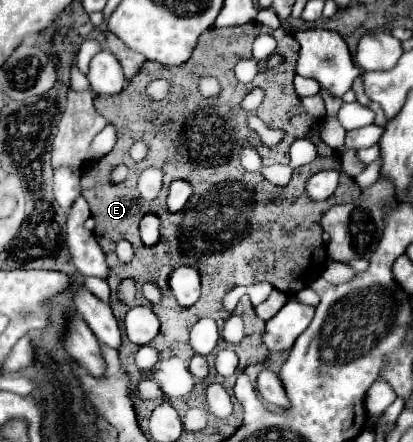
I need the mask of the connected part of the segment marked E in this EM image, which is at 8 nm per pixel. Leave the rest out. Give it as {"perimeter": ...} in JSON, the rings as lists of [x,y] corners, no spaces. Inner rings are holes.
{"perimeter":[[[256,21],[240,25],[238,33],[234,33],[234,29],[208,29],[206,33],[202,33],[192,57],[184,65],[164,67],[164,65],[146,61],[142,71],[126,85],[126,89],[122,89],[116,95],[98,95],[94,99],[96,111],[116,127],[118,143],[108,155],[104,155],[102,159],[98,159],[86,169],[86,177],[82,177],[82,197],[90,203],[92,217],[96,219],[94,235],[102,251],[106,253],[106,263],[110,269],[108,285],[112,289],[112,309],[114,309],[114,317],[118,319],[118,325],[124,327],[124,315],[126,315],[126,305],[116,299],[116,285],[120,285],[122,279],[132,277],[136,283],[156,281],[160,283],[164,293],[162,301],[156,307],[158,319],[162,323],[162,331],[156,335],[156,339],[150,341],[150,345],[156,347],[156,351],[160,353],[158,365],[150,371],[136,369],[134,353],[138,351],[138,347],[132,345],[130,341],[126,341],[128,347],[118,349],[120,363],[130,379],[130,389],[136,389],[136,381],[140,379],[156,381],[162,393],[168,397],[168,403],[180,415],[184,415],[190,407],[208,407],[204,393],[210,381],[204,383],[202,379],[194,377],[188,371],[188,363],[194,357],[194,349],[190,345],[186,349],[190,327],[202,317],[210,317],[216,323],[224,323],[228,319],[228,311],[224,311],[222,299],[230,289],[238,285],[268,281],[274,289],[284,293],[296,293],[308,287],[314,279],[322,275],[328,261],[324,257],[320,217],[332,205],[352,203],[360,197],[360,187],[356,185],[356,181],[340,171],[338,151],[332,147],[326,147],[320,141],[322,121],[308,117],[296,105],[292,73],[296,73],[294,65],[298,59],[298,49],[300,45],[292,33],[284,31],[282,27],[272,31],[266,25],[260,25]],[[262,33],[268,33],[278,41],[276,53],[282,55],[284,59],[272,71],[264,71],[260,65],[260,73],[256,75],[256,79],[244,85],[234,77],[234,65],[240,59],[252,59],[252,41]],[[200,77],[216,77],[222,85],[220,95],[214,99],[204,99],[198,91]],[[152,79],[166,79],[172,85],[170,95],[160,103],[152,101],[146,95],[146,85]],[[252,87],[262,87],[266,91],[262,105],[256,109],[256,115],[270,129],[286,131],[286,137],[276,147],[266,147],[260,141],[260,137],[246,127],[246,121],[228,121],[228,111],[240,115],[242,111],[240,103]],[[212,103],[220,103],[220,105],[212,105]],[[164,125],[168,125],[170,131],[164,129]],[[300,137],[310,139],[318,147],[318,157],[314,163],[298,167],[294,171],[292,181],[286,187],[282,187],[282,191],[278,191],[280,203],[274,203],[272,201],[274,191],[268,191],[272,189],[272,183],[266,181],[262,173],[244,171],[244,167],[238,161],[238,149],[242,141],[248,139],[250,143],[254,143],[254,147],[262,155],[264,165],[274,165],[274,163],[288,165],[290,145],[292,141]],[[136,141],[144,141],[148,145],[148,155],[146,161],[142,163],[134,163],[130,159],[130,147]],[[172,143],[174,143],[174,149],[172,149]],[[176,151],[178,151],[178,161],[164,163],[164,155],[172,155],[172,153],[176,155]],[[120,163],[126,163],[130,167],[130,177],[124,183],[114,185],[110,183],[108,175]],[[148,167],[158,167],[164,171],[164,185],[158,197],[158,211],[148,211],[150,203],[140,201],[140,195],[136,189],[138,175]],[[324,169],[336,169],[340,173],[340,183],[328,199],[314,201],[306,195],[304,185],[310,179],[310,175]],[[172,179],[188,181],[194,193],[188,201],[188,209],[172,213],[170,217],[170,213],[164,209],[164,203],[166,203],[164,193],[168,185],[172,183]],[[148,213],[158,217],[166,215],[170,221],[166,225],[160,225],[160,243],[152,247],[146,247],[140,241],[140,233],[138,233],[140,219]],[[120,239],[128,239],[136,247],[136,259],[128,265],[120,263],[114,253],[116,243]],[[180,265],[196,267],[202,279],[202,295],[192,307],[180,307],[168,285],[170,273]]]}

